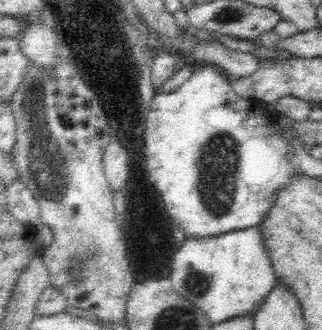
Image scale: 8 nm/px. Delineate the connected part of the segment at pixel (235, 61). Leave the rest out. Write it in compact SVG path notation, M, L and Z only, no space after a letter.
M201 41L190 48L192 59L199 64L212 64L224 71L229 80L251 76L263 63L255 55L234 52L225 45Z

